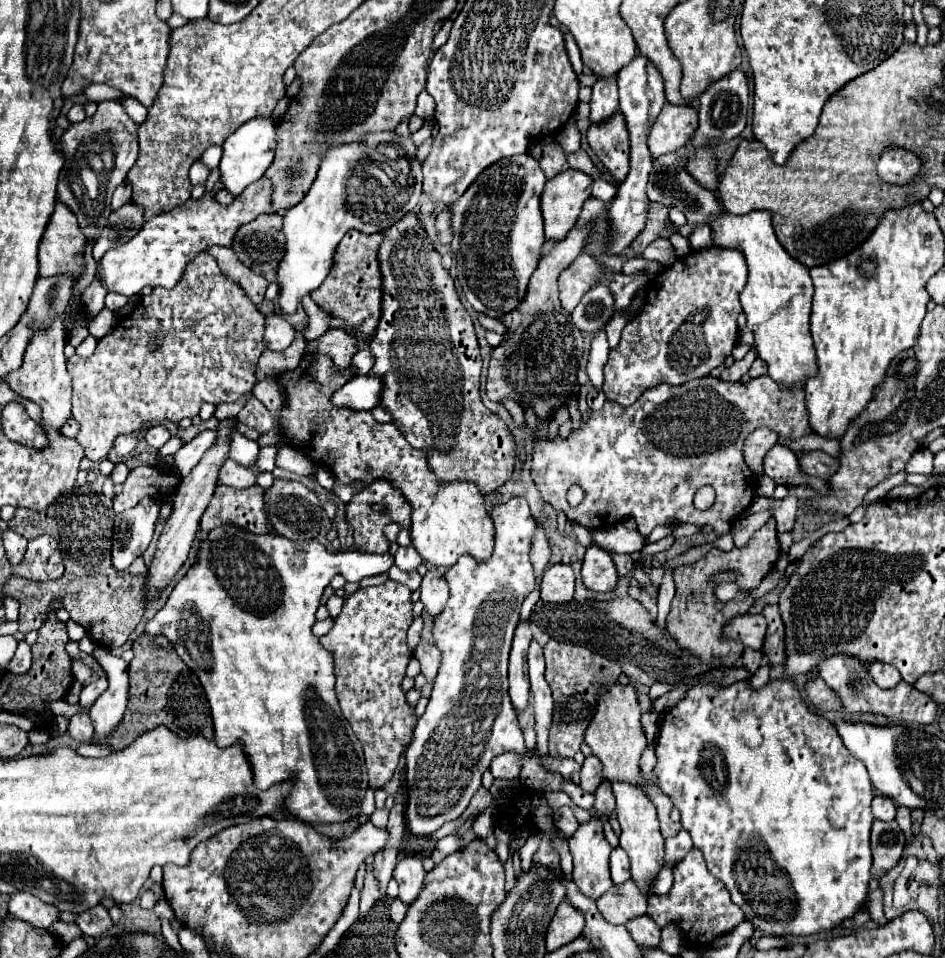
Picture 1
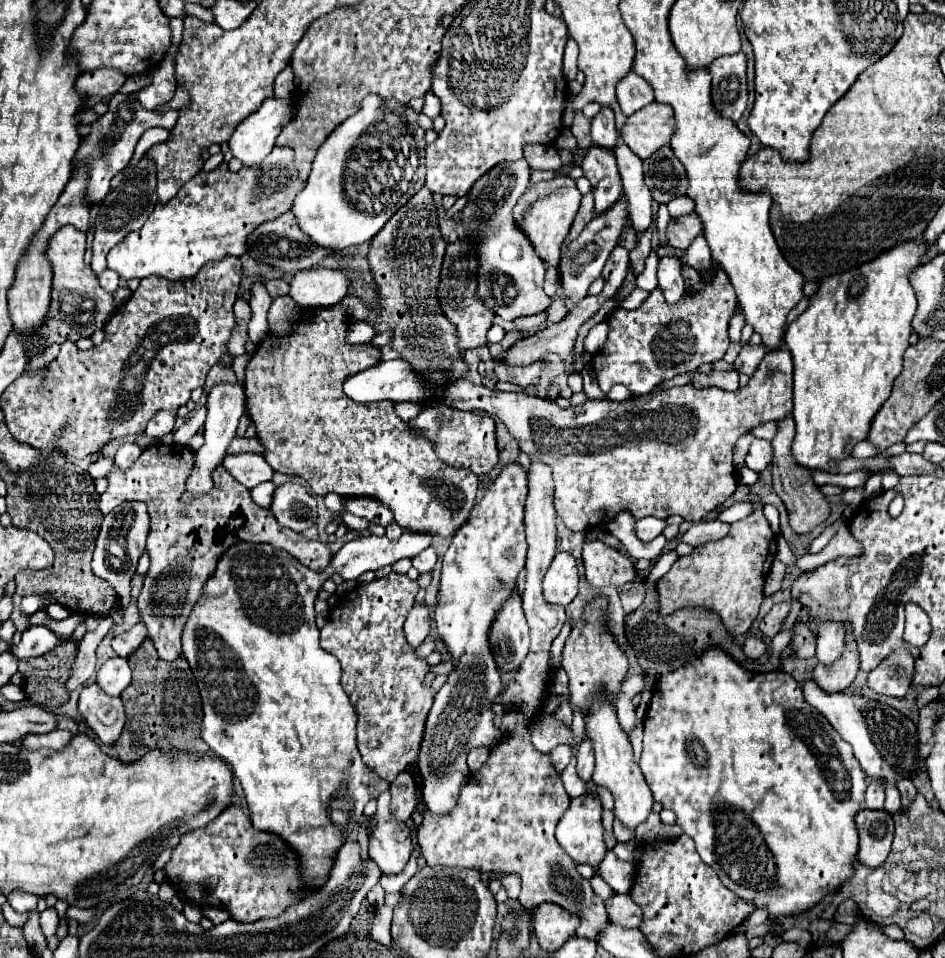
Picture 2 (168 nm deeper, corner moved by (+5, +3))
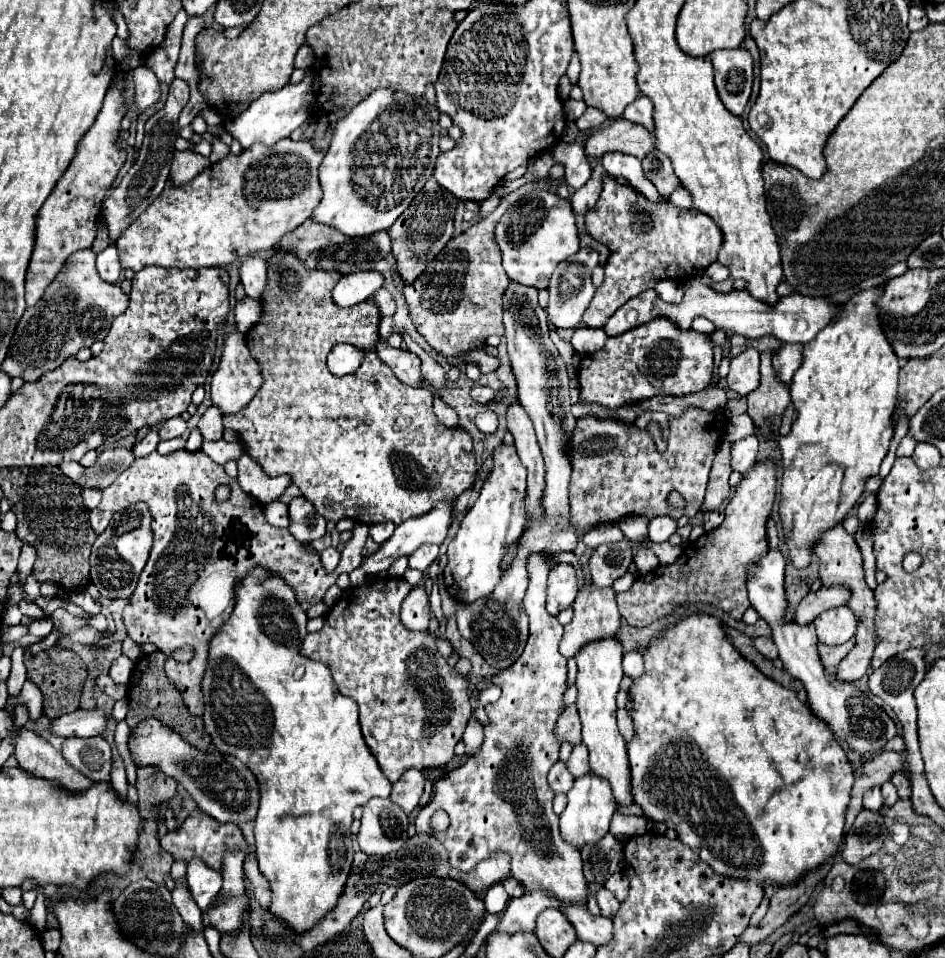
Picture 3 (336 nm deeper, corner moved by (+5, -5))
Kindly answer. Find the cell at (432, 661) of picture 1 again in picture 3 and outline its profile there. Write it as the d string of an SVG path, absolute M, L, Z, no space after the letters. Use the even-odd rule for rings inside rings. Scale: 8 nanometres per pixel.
M414 586L404 598L402 608L400 608L400 618L402 624L408 626L408 630L416 632L426 632L428 630L428 618L430 618L430 604L428 604L428 594L424 586Z

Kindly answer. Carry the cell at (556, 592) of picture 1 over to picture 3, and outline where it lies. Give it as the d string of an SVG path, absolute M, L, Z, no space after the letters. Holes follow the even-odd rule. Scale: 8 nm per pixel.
M558 564L550 570L548 576L548 598L546 598L546 610L552 616L558 616L560 610L572 606L578 592L576 582L576 570L570 564Z

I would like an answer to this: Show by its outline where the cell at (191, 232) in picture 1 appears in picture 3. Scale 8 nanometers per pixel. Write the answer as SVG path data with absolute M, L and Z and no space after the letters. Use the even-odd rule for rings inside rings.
M284 138L276 142L276 146L250 146L242 150L240 156L228 154L216 164L210 164L204 172L200 172L192 182L174 186L168 178L160 198L136 218L120 234L116 240L116 248L120 252L122 268L132 268L134 272L146 266L162 266L162 268L208 268L208 266L224 266L234 262L236 258L254 256L262 250L274 248L280 238L304 220L312 218L314 208L320 204L322 190L318 182L318 166L324 158L324 152L316 150L310 140L294 142Z

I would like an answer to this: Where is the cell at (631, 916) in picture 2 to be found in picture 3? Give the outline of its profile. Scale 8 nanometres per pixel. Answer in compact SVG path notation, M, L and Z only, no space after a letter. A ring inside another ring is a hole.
M600 888L600 890L596 890L596 902L598 902L598 906L600 906L600 910L602 910L602 916L606 916L606 918L610 918L610 916L614 916L616 912L618 912L618 908L620 908L620 902L614 898L614 894L612 892L608 892L606 888Z

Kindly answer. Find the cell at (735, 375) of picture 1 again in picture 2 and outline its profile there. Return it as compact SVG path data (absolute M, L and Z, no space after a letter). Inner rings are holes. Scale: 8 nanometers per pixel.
M712 370L710 374L696 374L692 380L694 386L716 386L722 390L738 390L738 370Z

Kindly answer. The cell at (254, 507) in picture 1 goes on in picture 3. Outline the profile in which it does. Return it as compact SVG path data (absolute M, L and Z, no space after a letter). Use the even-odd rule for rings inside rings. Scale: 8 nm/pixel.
M176 450L166 456L152 452L138 458L114 480L114 484L104 488L102 502L90 512L92 530L102 534L114 512L138 502L144 502L150 508L154 546L138 586L122 612L122 620L128 636L136 644L152 642L166 654L164 672L180 690L188 712L198 718L204 714L200 682L208 666L208 642L230 618L232 606L236 604L236 586L248 576L248 570L262 566L280 576L294 588L300 606L308 610L322 602L324 592L342 572L352 572L360 566L362 548L368 538L368 526L356 524L352 528L354 536L342 550L338 568L328 574L320 564L318 552L304 552L302 544L296 542L286 528L268 524L260 502L248 496L236 478L230 478L224 468L202 450ZM222 484L230 486L230 498L226 502L216 502L214 492ZM184 644L194 646L196 654L188 664L178 664L170 654Z

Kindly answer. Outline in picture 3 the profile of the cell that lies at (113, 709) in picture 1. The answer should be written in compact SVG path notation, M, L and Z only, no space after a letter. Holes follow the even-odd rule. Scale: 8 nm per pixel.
M118 656L110 666L110 676L116 684L126 684L130 680L130 672L134 668L134 662L128 656Z

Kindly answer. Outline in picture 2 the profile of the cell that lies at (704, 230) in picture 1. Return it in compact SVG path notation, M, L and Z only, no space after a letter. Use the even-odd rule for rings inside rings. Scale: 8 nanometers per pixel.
M674 198L672 202L668 202L668 212L670 218L682 218L694 212L694 202L690 198Z

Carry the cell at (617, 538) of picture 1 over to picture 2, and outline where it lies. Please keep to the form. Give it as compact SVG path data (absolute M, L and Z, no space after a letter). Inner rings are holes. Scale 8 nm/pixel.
M642 518L642 520L636 520L636 536L640 540L654 540L656 536L662 534L662 530L666 528L664 520L658 520L658 518Z

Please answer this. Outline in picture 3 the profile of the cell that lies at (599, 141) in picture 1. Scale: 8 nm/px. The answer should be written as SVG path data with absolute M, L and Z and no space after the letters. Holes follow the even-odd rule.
M612 176L604 180L602 194L596 206L586 214L584 228L594 240L602 242L610 250L604 282L596 288L596 294L582 316L584 324L590 328L604 328L608 318L620 306L640 292L654 288L660 280L678 278L680 282L688 276L696 276L700 270L706 270L718 260L722 242L716 222L706 214L700 214L700 210L680 210L678 206L672 206L668 198L648 202L644 194L632 186L618 184Z

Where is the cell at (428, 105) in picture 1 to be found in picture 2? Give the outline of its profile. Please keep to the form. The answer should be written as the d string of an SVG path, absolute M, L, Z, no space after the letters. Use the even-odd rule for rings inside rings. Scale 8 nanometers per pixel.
M426 94L424 96L424 108L422 108L422 114L430 116L430 118L436 118L440 114L440 100L434 96L434 94Z

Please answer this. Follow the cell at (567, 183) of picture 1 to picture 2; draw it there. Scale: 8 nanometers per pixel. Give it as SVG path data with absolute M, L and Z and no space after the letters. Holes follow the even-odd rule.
M556 174L552 180L534 184L520 198L520 202L514 208L516 224L528 234L528 238L534 244L538 256L550 266L558 266L560 246L562 246L564 238L568 236L570 224L572 224L572 220L578 212L578 206L580 206L580 198L582 198L582 194L576 188L576 180L570 178L568 174Z

